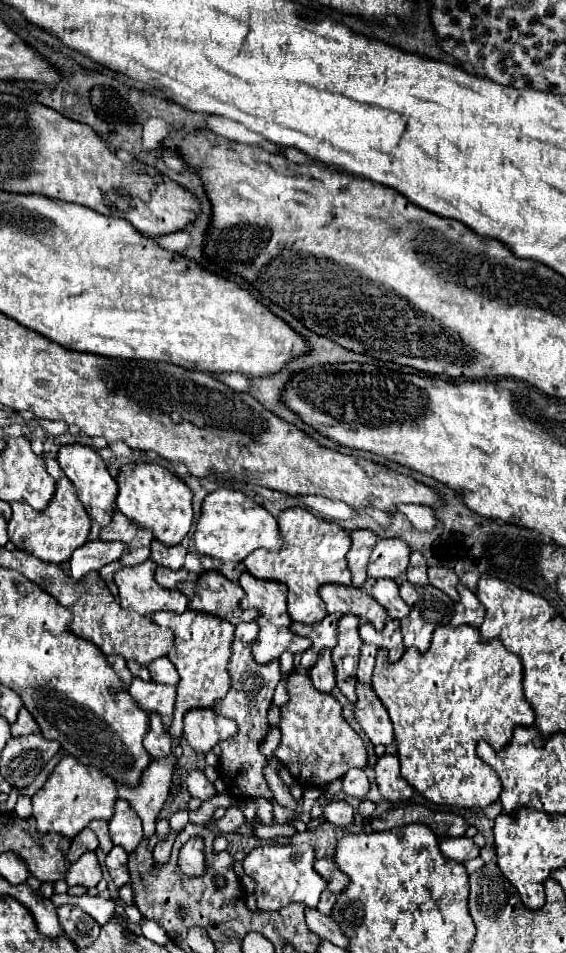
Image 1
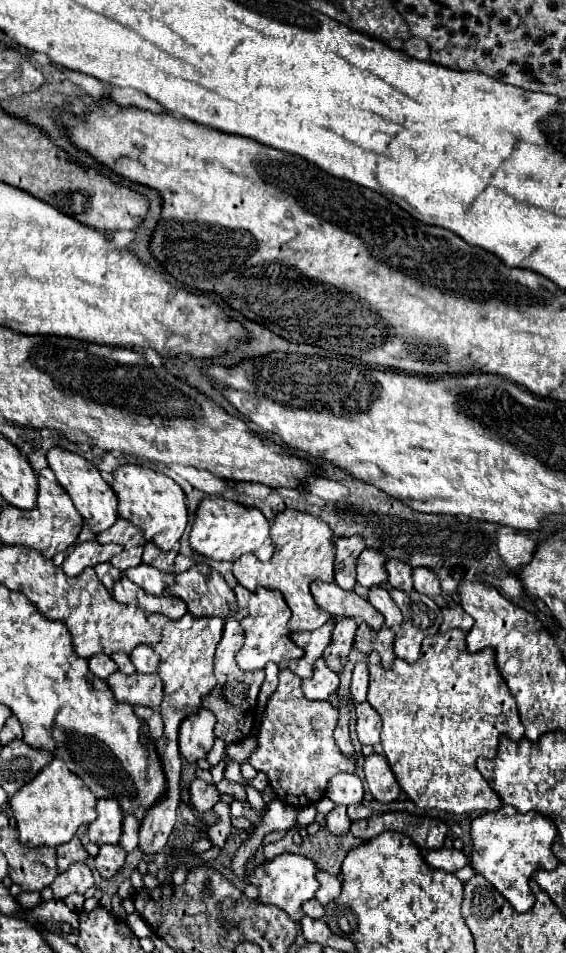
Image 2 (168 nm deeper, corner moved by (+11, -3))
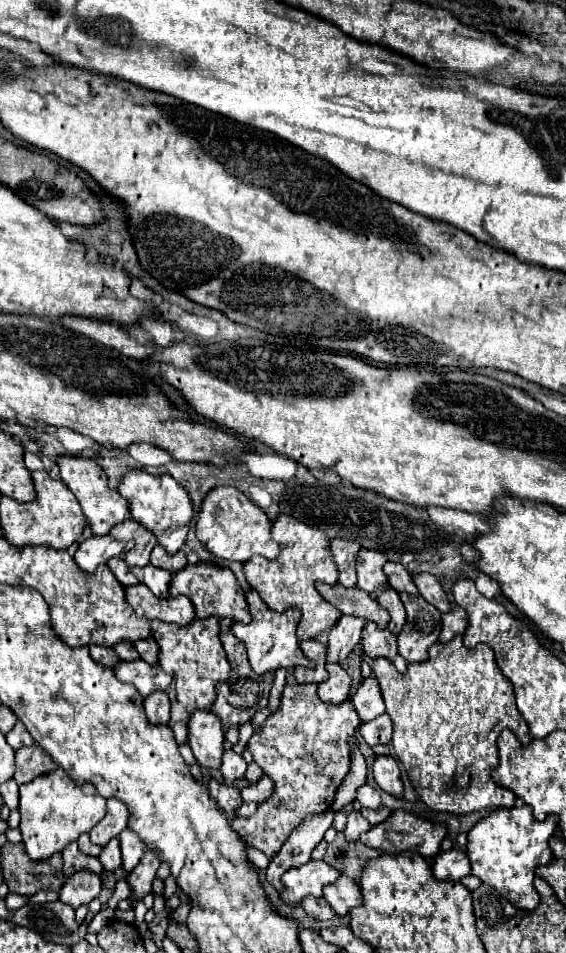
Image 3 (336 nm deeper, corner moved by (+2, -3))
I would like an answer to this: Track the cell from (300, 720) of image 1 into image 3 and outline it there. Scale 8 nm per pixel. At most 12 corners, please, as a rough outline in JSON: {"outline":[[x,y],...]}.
{"outline":[[288,674],[248,744],[274,782],[232,830],[272,858],[330,810],[360,718]]}

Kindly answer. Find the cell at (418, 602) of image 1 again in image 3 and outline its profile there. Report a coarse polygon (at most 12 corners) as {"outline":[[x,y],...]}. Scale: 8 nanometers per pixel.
{"outline":[[400,594],[408,618],[398,636],[406,662],[424,662],[442,614],[422,596]]}

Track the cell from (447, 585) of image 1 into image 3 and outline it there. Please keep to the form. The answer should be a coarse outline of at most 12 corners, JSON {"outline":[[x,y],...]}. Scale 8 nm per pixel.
{"outline":[[416,574],[420,596],[440,612],[450,610],[450,600],[436,576]]}

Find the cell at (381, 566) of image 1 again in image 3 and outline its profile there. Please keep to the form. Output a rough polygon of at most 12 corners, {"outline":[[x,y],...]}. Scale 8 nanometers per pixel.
{"outline":[[362,548],[356,556],[358,588],[374,594],[388,586],[386,556]]}

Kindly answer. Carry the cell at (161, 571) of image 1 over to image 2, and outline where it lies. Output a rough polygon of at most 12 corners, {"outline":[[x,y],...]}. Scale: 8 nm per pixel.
{"outline":[[139,564],[125,572],[149,594],[165,594],[165,574]]}

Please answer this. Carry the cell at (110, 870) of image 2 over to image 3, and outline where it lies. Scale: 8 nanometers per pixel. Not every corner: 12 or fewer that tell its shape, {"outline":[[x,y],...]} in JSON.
{"outline":[[118,838],[102,848],[100,858],[104,870],[122,866]]}

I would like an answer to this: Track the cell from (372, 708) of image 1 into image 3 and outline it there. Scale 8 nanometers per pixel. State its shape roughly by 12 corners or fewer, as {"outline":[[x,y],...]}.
{"outline":[[388,714],[362,722],[358,732],[368,746],[392,740]]}

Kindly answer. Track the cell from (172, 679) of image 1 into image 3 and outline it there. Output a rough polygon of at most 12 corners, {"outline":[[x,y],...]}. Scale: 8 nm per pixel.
{"outline":[[152,636],[136,640],[134,648],[148,664],[158,662],[158,644]]}

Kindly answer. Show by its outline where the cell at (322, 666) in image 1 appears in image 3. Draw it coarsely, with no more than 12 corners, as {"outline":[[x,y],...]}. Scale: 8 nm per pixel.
{"outline":[[326,664],[330,678],[318,686],[318,698],[342,704],[350,696],[344,668]]}

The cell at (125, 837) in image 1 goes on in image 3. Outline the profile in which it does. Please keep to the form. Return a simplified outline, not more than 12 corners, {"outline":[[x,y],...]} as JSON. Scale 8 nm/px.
{"outline":[[108,800],[106,816],[90,830],[92,844],[104,846],[128,826],[128,810]]}

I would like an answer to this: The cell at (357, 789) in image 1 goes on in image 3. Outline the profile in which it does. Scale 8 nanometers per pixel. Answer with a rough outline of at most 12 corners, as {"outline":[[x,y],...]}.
{"outline":[[370,784],[358,790],[356,800],[364,808],[376,808],[380,804],[380,792]]}

